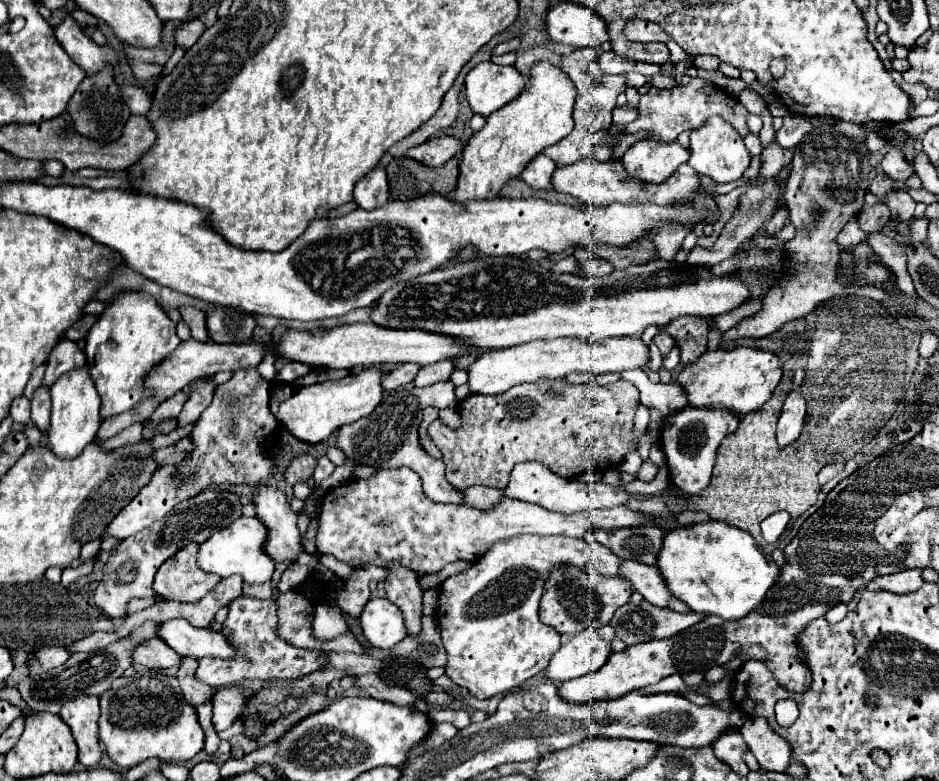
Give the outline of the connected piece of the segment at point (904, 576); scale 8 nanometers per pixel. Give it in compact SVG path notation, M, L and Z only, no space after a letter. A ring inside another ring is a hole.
M907 569L907 571L901 571L901 573L877 577L875 583L883 591L913 593L913 591L917 591L923 585L923 579L921 579L921 569Z

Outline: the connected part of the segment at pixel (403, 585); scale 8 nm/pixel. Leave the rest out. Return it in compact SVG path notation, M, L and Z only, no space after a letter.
M387 565L389 575L385 579L385 595L391 603L395 603L405 619L407 635L421 633L421 617L423 617L423 593L417 581L417 575L405 565Z

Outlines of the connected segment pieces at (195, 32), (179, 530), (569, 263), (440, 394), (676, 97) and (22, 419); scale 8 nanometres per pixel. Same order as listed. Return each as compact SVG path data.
M199 19L199 21L191 21L187 25L183 25L179 31L177 31L177 45L187 51L195 45L195 41L203 35L205 31L205 23Z
M203 491L193 499L177 503L163 519L155 521L153 527L147 527L123 541L111 551L109 561L103 567L103 579L95 589L93 601L107 617L125 617L127 603L139 597L153 597L153 577L157 569L173 557L187 543L203 543L211 533L231 525L231 521L241 517L241 501L235 493L221 491Z
M565 257L565 259L559 259L553 267L551 267L551 271L553 273L577 273L577 267L575 267L575 257Z
M443 381L443 383L435 383L435 385L429 385L429 387L413 387L413 389L395 389L391 393L385 393L383 401L375 407L375 411L359 421L353 421L349 425L343 425L339 427L337 431L337 441L335 441L335 447L341 449L345 453L347 459L355 461L357 465L369 465L369 467L375 467L375 469L395 469L395 467L409 467L413 469L421 481L423 481L423 491L429 499L437 501L437 503L457 503L461 505L463 501L459 501L459 493L457 489L445 479L445 473L443 473L443 461L439 459L433 459L429 453L423 451L421 443L419 443L419 423L421 423L421 411L425 407L437 407L438 409L445 409L445 407L456 407L458 405L455 397L455 385L451 381Z
M693 77L687 85L679 85L679 87L673 87L673 89L651 87L645 95L641 95L641 101L639 101L639 119L633 121L633 123L629 123L625 127L625 131L627 133L635 133L639 129L653 129L653 139L675 141L681 131L699 129L703 125L703 121L707 117L711 117L711 115L725 117L725 121L729 121L741 133L741 137L745 137L747 131L749 131L747 123L745 123L747 109L733 95L729 95L725 89L719 89L711 81L699 79L699 77Z
M21 395L21 397L17 397L17 399L13 399L13 403L11 403L11 409L9 409L9 415L11 415L11 419L15 421L15 423L21 423L21 425L29 425L31 421L31 413L29 413L29 399L25 397L25 395Z

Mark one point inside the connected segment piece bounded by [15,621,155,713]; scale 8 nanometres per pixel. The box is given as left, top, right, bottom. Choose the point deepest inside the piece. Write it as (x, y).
(92, 673)

